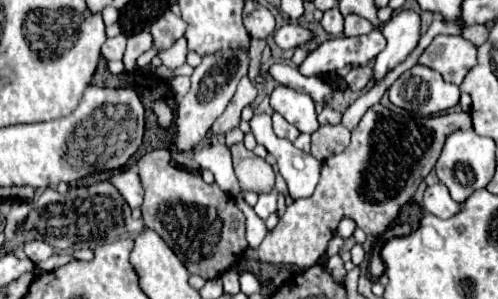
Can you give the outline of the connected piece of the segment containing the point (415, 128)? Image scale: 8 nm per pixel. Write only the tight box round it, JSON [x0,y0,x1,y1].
[258,103,472,271]

